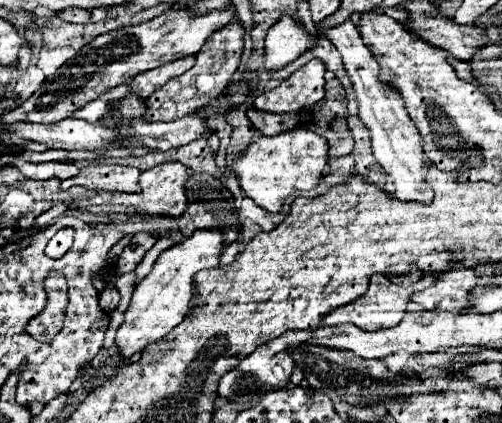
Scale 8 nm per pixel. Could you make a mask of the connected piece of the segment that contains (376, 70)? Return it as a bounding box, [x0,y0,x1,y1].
[322,20,434,202]

